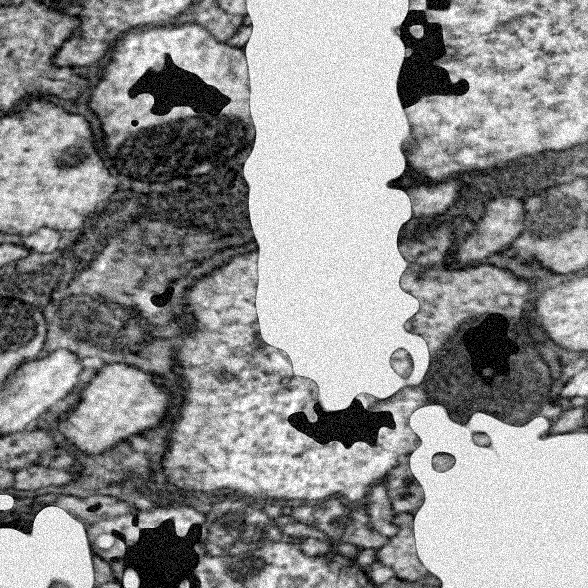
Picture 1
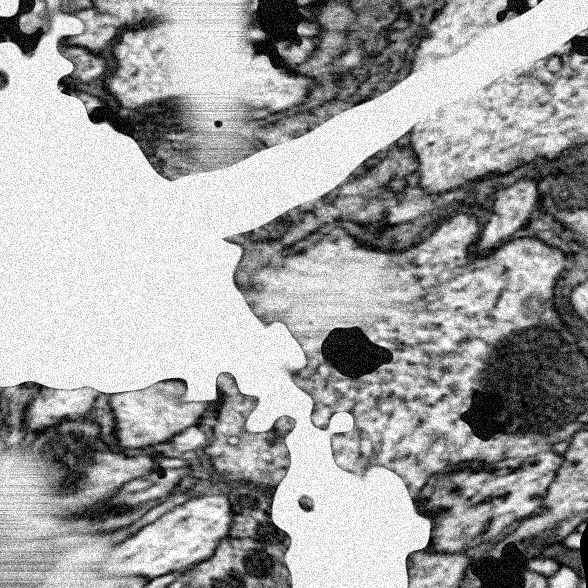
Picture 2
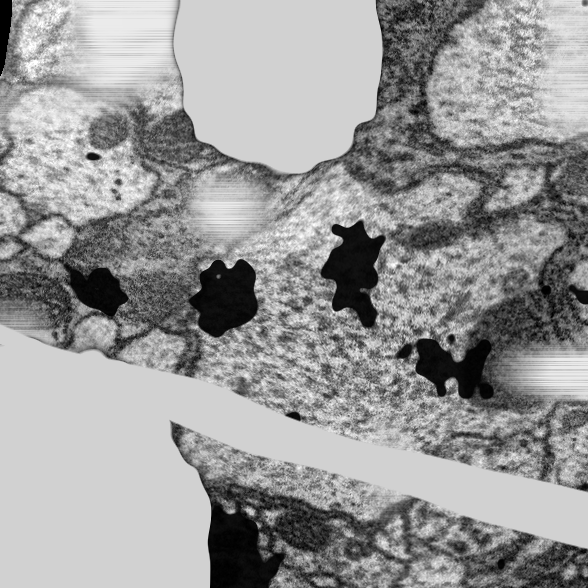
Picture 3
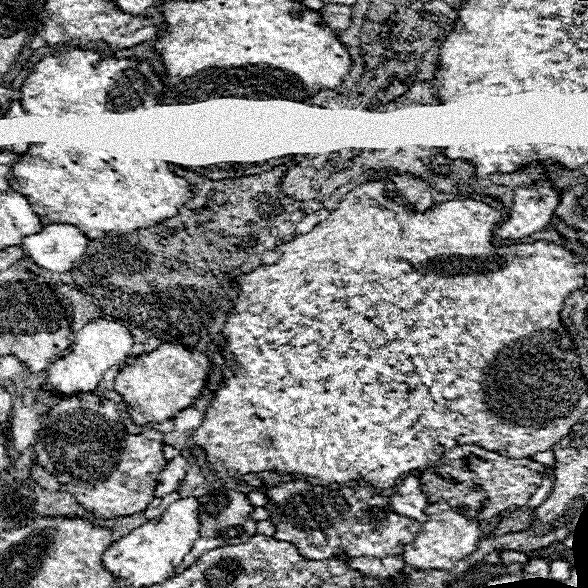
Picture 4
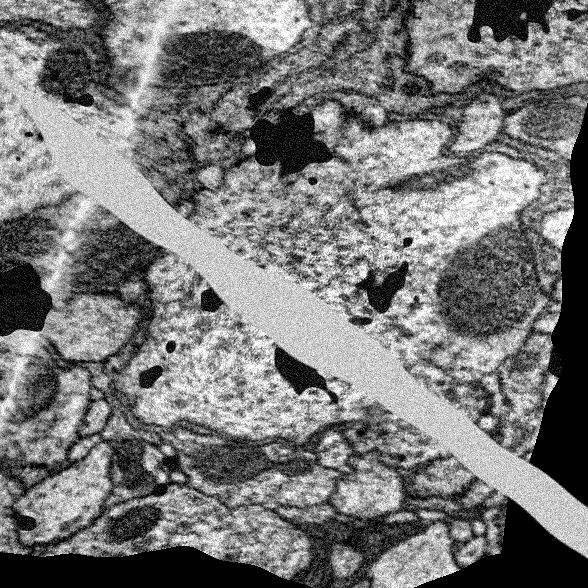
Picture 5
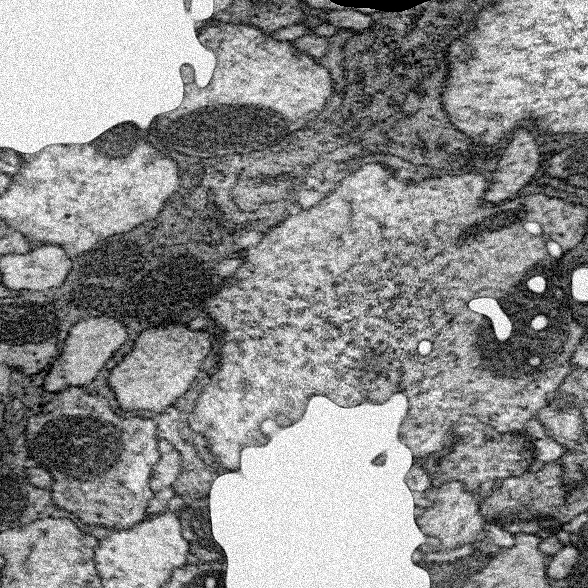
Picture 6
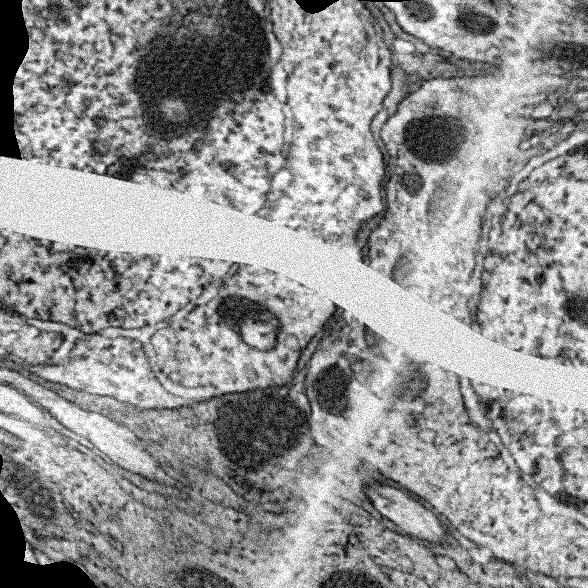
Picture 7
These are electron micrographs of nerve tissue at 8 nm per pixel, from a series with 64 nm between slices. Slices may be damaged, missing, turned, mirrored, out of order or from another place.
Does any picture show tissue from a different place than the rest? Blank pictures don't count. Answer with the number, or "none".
7

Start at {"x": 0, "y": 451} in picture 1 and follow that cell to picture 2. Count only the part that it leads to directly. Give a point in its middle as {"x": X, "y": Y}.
{"x": 63, "y": 467}

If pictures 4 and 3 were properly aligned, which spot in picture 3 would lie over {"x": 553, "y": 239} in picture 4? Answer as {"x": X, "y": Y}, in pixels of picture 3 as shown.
{"x": 548, "y": 203}

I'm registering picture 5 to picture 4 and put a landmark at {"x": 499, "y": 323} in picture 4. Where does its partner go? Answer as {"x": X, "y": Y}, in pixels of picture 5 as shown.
{"x": 447, "y": 231}

